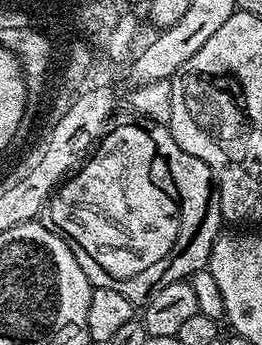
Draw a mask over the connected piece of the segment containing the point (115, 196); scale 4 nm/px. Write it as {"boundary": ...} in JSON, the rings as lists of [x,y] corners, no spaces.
{"boundary":[[[148,119],[140,123],[110,128],[84,164],[58,184],[47,202],[48,224],[71,247],[93,288],[119,291],[134,307],[144,306],[159,287],[186,280],[206,268],[217,234],[223,229],[221,200],[211,167],[203,159],[187,155],[175,143],[168,124]]]}

